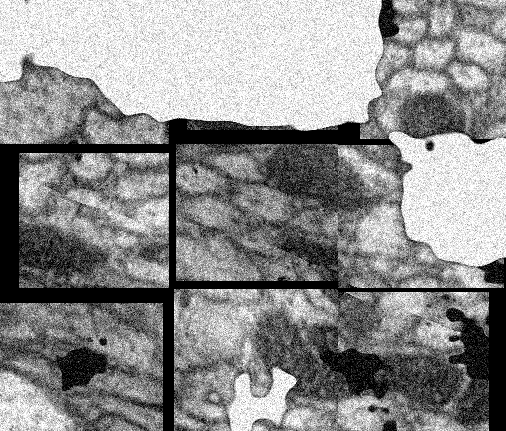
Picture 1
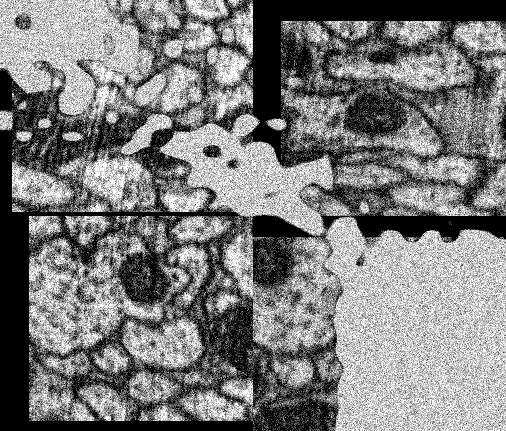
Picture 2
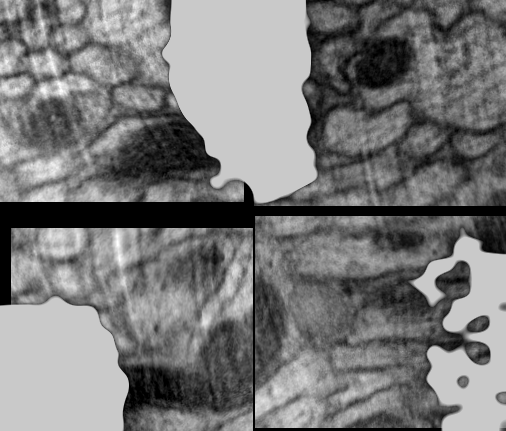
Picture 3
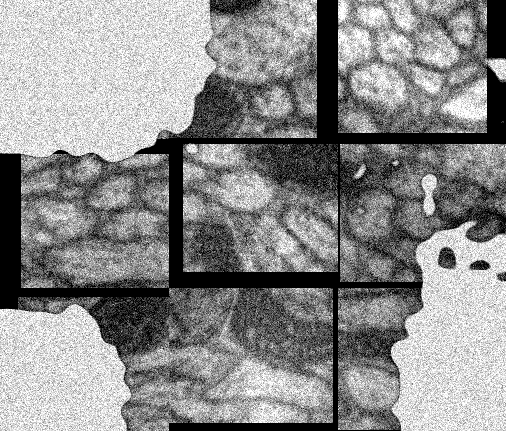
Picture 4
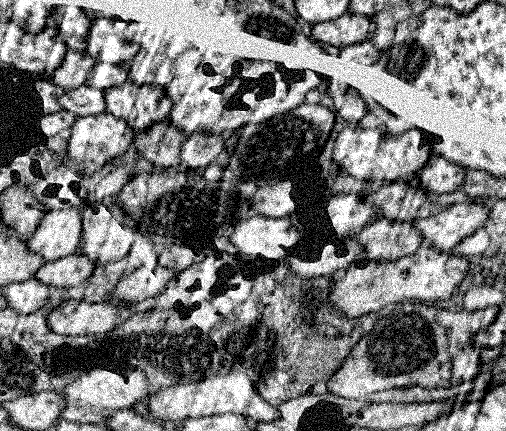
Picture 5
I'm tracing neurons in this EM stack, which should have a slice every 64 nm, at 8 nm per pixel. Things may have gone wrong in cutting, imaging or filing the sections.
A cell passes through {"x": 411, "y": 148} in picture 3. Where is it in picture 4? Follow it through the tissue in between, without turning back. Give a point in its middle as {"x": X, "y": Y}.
{"x": 86, "y": 168}

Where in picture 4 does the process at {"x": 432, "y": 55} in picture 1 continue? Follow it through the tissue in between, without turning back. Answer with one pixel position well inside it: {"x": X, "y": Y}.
{"x": 389, "y": 46}

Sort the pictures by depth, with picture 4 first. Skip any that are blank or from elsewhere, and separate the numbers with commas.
4, 5, 2, 3, 1

